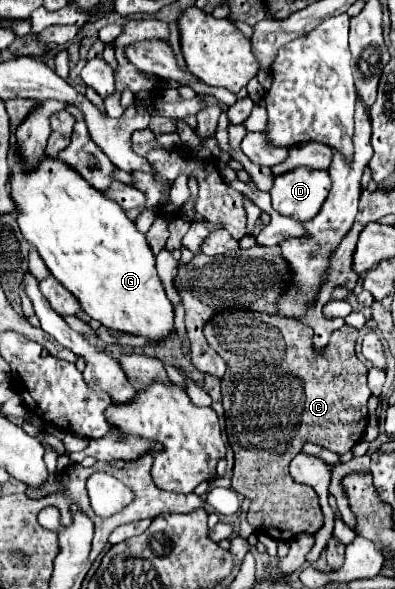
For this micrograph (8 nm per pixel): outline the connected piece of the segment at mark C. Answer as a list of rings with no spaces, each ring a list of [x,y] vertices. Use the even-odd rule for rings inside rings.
[[[251,310],[221,312],[205,326],[203,332],[211,348],[215,348],[229,366],[221,378],[221,392],[225,408],[225,430],[235,452],[231,488],[251,500],[247,522],[257,532],[269,534],[271,538],[283,542],[289,542],[301,532],[315,534],[323,526],[323,512],[317,494],[311,486],[299,484],[291,478],[289,462],[301,452],[305,442],[313,442],[327,450],[345,454],[363,438],[367,426],[367,400],[371,398],[371,390],[367,386],[367,368],[355,356],[357,328],[343,326],[335,330],[325,352],[315,352],[311,344],[311,328],[299,324],[297,320]]]

